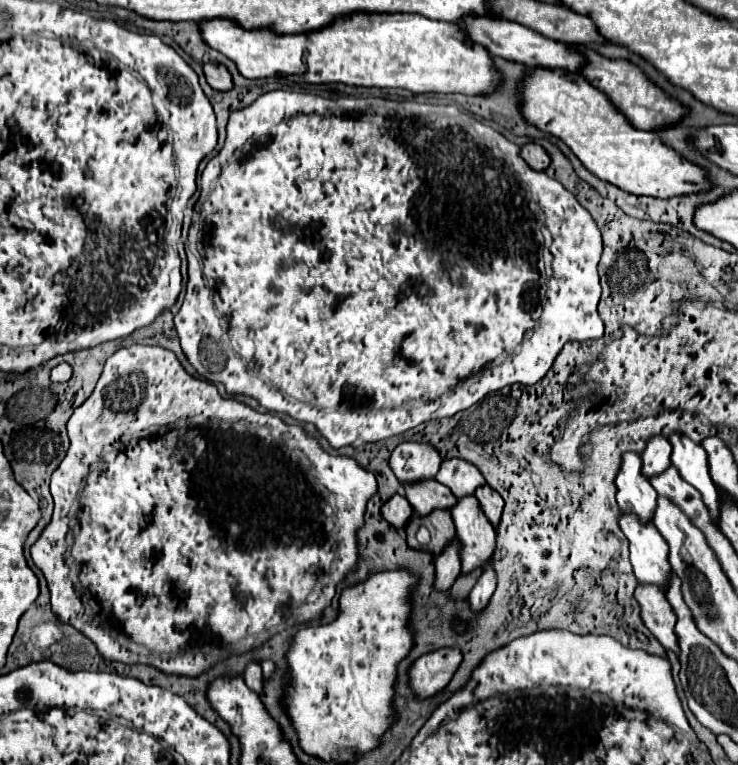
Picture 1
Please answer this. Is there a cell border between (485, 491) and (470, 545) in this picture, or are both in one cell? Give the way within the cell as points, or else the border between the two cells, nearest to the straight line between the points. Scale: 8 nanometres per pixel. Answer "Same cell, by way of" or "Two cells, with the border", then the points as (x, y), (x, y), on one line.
Two cells, with the border (474, 495), (488, 522), (496, 530)

